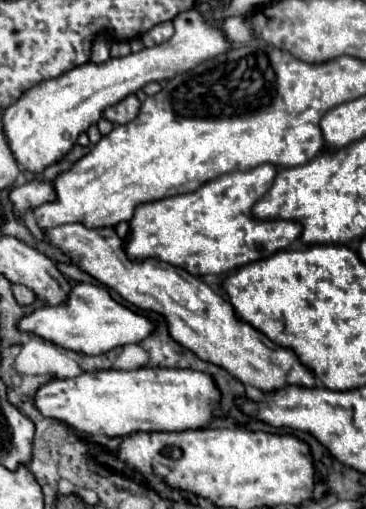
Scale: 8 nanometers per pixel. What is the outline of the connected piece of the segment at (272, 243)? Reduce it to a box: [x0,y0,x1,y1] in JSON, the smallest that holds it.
[124,164,300,276]

